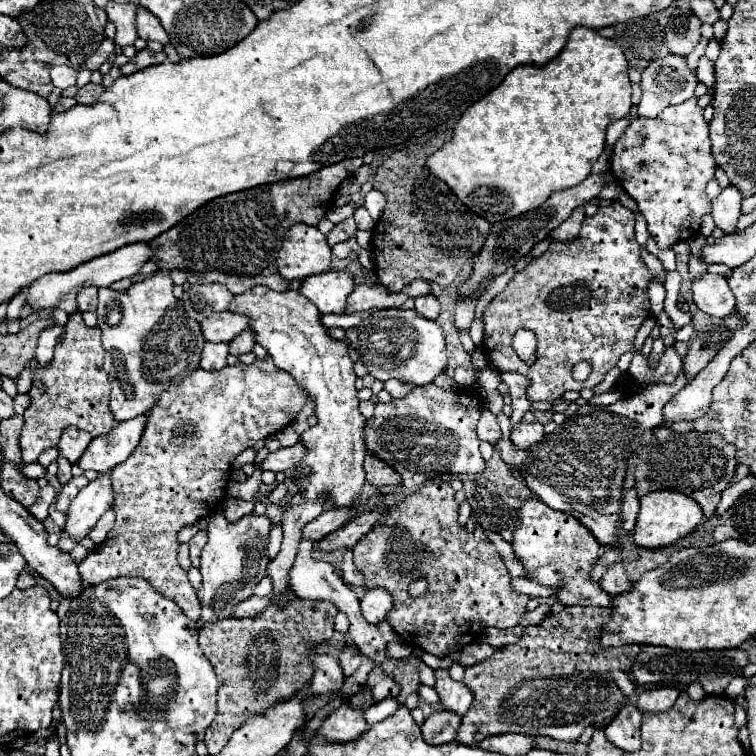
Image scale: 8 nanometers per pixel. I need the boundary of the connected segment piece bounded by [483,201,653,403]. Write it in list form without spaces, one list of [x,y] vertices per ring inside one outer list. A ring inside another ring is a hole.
[[[613,201],[609,207],[599,207],[593,217],[583,221],[581,233],[571,243],[551,243],[547,253],[533,259],[527,269],[515,273],[507,289],[497,295],[485,309],[485,339],[483,349],[489,357],[489,365],[497,371],[513,371],[531,377],[531,387],[527,391],[531,401],[557,401],[565,391],[571,389],[593,389],[603,381],[603,377],[617,365],[619,357],[633,349],[633,339],[641,323],[651,317],[647,287],[653,281],[653,275],[641,259],[641,247],[635,241],[635,215],[623,207],[619,201]],[[519,327],[527,327],[537,335],[537,361],[527,367],[511,347],[511,339]],[[587,359],[593,367],[587,381],[579,383],[573,379],[571,369],[577,361]]]

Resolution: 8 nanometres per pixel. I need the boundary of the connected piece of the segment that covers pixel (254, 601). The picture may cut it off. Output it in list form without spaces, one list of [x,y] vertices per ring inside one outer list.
[[[251,595],[251,597],[243,599],[243,601],[235,607],[235,611],[233,611],[231,617],[235,617],[235,619],[253,617],[253,615],[261,613],[267,605],[269,605],[269,597],[257,597],[257,595]]]

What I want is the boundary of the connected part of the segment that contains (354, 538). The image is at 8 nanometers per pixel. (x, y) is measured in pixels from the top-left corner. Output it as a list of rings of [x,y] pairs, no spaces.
[[[379,511],[377,513],[363,513],[357,519],[353,519],[351,523],[343,525],[343,529],[337,529],[333,533],[329,533],[327,537],[323,537],[319,541],[319,549],[321,551],[337,551],[337,549],[347,549],[353,547],[379,519]]]

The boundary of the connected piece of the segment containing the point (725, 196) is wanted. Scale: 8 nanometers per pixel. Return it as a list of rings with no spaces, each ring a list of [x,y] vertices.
[[[733,185],[723,189],[721,195],[717,199],[713,199],[713,211],[711,211],[711,215],[715,219],[715,225],[725,235],[735,233],[737,219],[741,217],[741,201],[743,201],[743,195]]]

